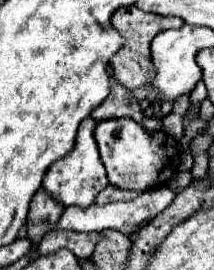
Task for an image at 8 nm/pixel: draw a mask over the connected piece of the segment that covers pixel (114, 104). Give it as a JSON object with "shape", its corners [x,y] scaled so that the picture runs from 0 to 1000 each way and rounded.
{"shape":[[[519,307],[509,359],[453,404],[435,404],[425,433],[444,448],[537,441],[537,433],[603,433],[603,441],[631,441],[640,456],[659,456],[687,485],[743,485],[752,478],[752,448],[715,441],[715,433],[687,441],[659,411],[640,367],[621,367],[612,337],[565,322],[556,307]]]}

